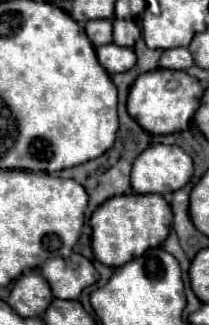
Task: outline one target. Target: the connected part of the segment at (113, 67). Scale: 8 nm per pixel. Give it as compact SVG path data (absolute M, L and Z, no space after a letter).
M108 43L108 45L102 45L96 49L96 55L98 55L98 61L102 63L102 67L108 71L108 73L122 73L122 71L128 71L134 67L136 63L136 55L132 49L128 47L118 47L114 43Z

